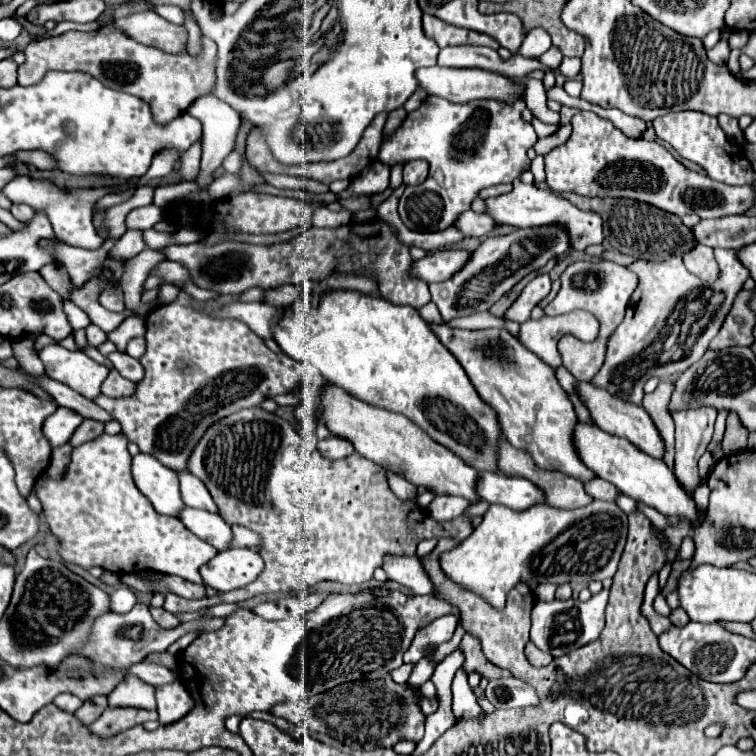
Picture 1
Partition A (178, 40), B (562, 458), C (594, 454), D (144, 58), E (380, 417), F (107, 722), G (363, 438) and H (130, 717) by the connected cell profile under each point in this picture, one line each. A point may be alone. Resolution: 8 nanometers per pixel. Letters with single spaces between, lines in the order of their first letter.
A
B
C
D
E G
F H

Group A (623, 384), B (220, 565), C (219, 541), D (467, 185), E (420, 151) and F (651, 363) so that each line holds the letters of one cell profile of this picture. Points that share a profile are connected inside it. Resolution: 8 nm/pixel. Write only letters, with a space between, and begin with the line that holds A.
A F
B
C
D E

